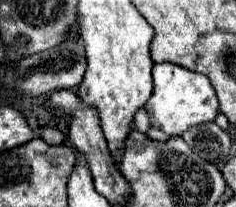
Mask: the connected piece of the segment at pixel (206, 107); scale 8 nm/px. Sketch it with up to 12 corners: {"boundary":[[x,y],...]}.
{"boundary":[[173,63],[153,65],[145,111],[167,135],[213,121],[209,79]]}

